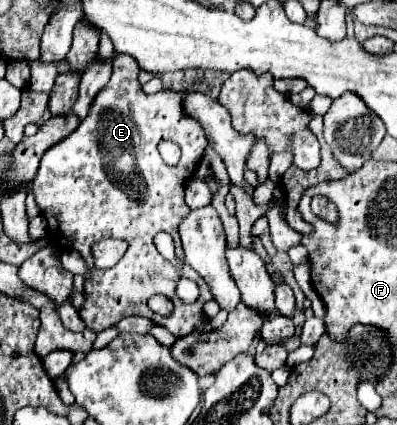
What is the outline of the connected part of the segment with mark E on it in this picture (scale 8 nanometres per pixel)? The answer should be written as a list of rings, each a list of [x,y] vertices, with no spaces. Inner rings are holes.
[[[114,55],[110,83],[100,91],[100,97],[96,97],[96,101],[92,103],[92,109],[90,109],[88,117],[80,123],[78,131],[72,133],[72,137],[66,137],[64,141],[60,141],[60,145],[54,145],[52,149],[48,149],[48,153],[44,153],[36,181],[32,183],[32,193],[36,197],[36,203],[38,203],[44,219],[48,221],[48,239],[54,245],[60,245],[60,247],[66,245],[66,247],[78,251],[90,269],[90,277],[86,277],[86,281],[84,281],[86,299],[78,311],[78,315],[82,317],[82,321],[86,323],[88,329],[92,329],[94,333],[100,333],[108,327],[114,327],[122,317],[142,315],[142,317],[150,319],[152,323],[168,329],[174,337],[182,337],[192,331],[214,331],[210,319],[204,315],[204,303],[214,299],[208,285],[204,285],[204,279],[190,265],[182,265],[182,269],[176,269],[170,261],[166,261],[156,251],[156,245],[152,241],[154,235],[160,231],[170,233],[174,239],[174,245],[176,245],[178,261],[184,259],[184,251],[182,251],[180,235],[178,235],[180,221],[190,213],[190,209],[184,201],[184,183],[188,177],[192,177],[196,163],[200,161],[200,157],[208,145],[208,139],[204,137],[202,127],[196,125],[196,121],[188,119],[188,115],[184,113],[184,109],[182,109],[184,93],[161,90],[154,95],[144,95],[140,91],[140,83],[138,83],[138,71],[140,69],[138,69],[136,61],[132,61],[132,57]],[[164,139],[174,141],[176,145],[182,147],[182,159],[174,167],[166,165],[158,153],[158,143]],[[98,239],[124,239],[128,243],[124,257],[112,269],[94,267],[90,245]],[[182,277],[196,281],[200,287],[200,295],[194,303],[184,303],[176,295],[176,283]],[[152,295],[168,297],[174,303],[174,313],[170,317],[154,315],[146,305],[148,297],[152,297]]]

